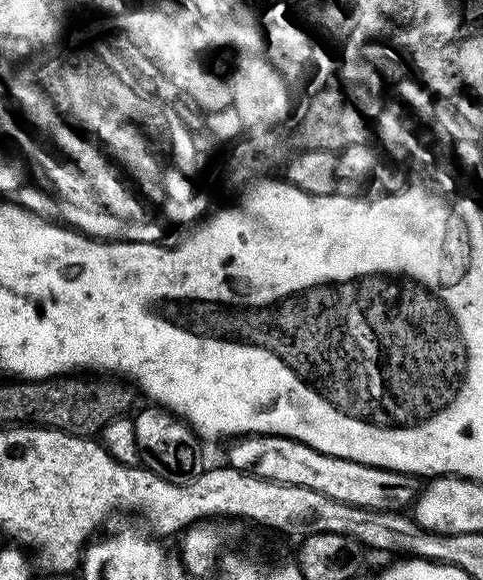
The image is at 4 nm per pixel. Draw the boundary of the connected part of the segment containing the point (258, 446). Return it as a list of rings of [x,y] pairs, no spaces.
[[[273,435],[241,436],[230,442],[233,443],[229,446],[227,462],[233,469],[248,471],[251,468],[252,473],[259,478],[267,478],[270,482],[282,482],[288,486],[311,488],[343,504],[384,511],[389,508],[385,506],[393,506],[396,502],[412,503],[419,490],[416,477],[400,474],[398,470],[384,470],[378,466],[336,458],[290,438]]]

